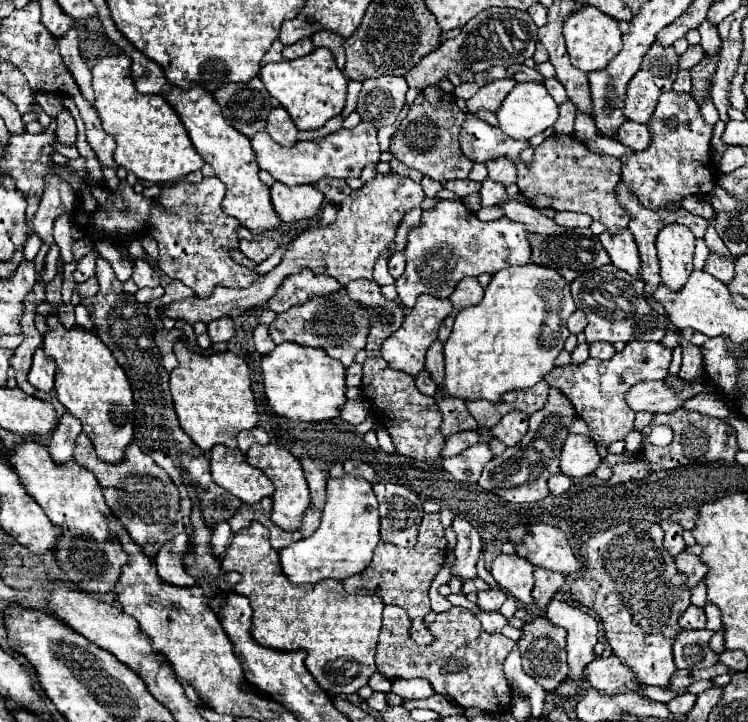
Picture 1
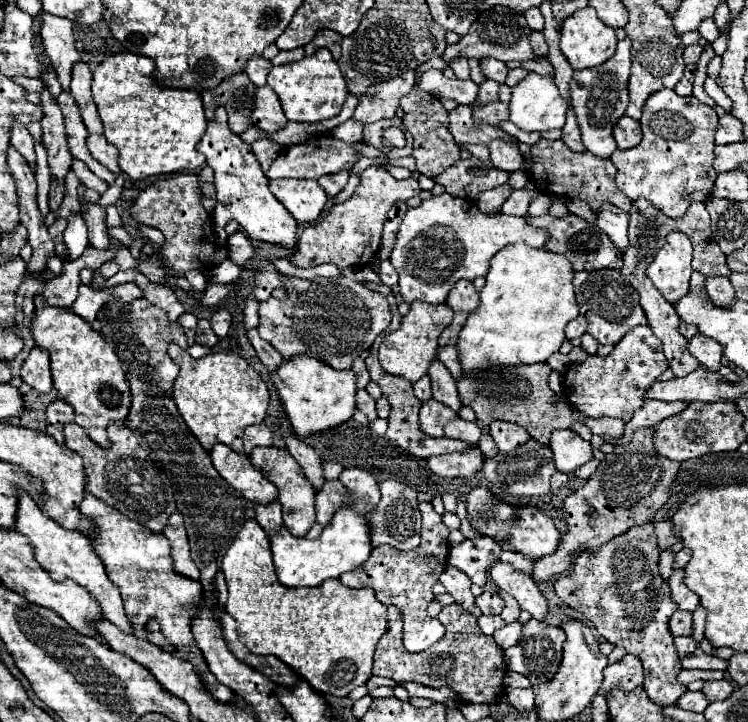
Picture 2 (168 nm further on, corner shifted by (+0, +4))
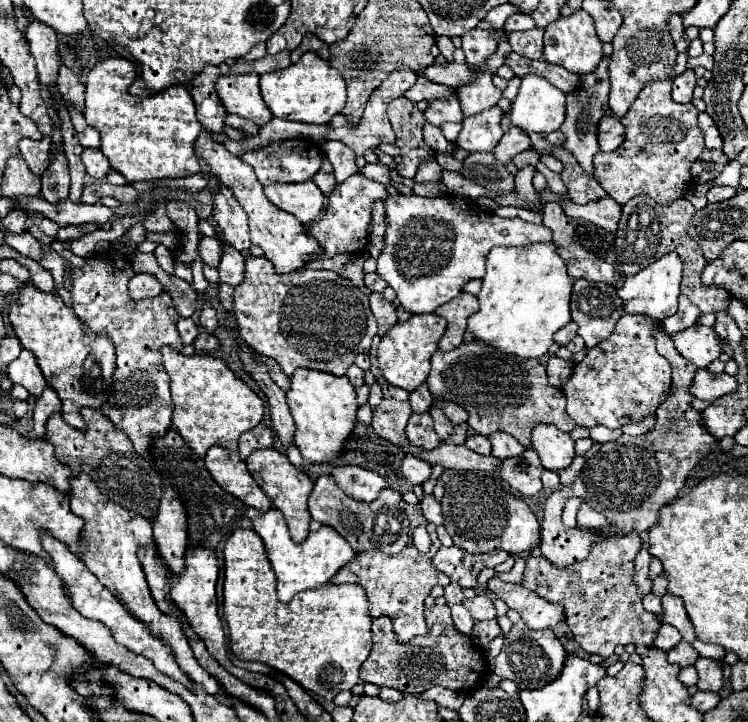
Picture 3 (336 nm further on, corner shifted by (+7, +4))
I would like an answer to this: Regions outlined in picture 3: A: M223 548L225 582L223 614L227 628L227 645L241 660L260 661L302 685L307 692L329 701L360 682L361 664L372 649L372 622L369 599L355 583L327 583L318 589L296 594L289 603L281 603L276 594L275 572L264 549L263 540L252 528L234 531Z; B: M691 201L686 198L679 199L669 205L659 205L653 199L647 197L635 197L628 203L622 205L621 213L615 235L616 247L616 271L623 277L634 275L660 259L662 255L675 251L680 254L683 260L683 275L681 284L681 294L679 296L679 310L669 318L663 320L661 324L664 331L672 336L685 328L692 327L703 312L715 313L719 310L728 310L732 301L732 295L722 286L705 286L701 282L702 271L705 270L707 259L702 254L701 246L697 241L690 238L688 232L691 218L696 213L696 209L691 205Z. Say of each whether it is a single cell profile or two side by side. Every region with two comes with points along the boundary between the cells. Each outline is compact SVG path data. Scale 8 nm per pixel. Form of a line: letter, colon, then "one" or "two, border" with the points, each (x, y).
A: one
B: two, border (681, 293), (691, 303), (702, 312)

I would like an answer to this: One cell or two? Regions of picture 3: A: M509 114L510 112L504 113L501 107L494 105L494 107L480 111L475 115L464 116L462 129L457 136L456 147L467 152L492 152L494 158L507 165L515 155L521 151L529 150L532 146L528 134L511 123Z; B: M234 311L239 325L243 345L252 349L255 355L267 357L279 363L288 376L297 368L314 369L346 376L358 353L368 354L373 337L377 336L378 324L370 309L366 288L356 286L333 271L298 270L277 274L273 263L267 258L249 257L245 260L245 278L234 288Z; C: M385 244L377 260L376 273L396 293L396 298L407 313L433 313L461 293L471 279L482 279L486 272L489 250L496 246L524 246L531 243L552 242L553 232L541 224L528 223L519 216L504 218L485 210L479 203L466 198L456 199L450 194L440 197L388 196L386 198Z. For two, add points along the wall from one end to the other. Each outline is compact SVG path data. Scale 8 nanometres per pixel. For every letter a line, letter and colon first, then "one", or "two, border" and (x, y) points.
A: two, border (504, 113), (500, 120), (502, 134), (492, 151)
B: one
C: one

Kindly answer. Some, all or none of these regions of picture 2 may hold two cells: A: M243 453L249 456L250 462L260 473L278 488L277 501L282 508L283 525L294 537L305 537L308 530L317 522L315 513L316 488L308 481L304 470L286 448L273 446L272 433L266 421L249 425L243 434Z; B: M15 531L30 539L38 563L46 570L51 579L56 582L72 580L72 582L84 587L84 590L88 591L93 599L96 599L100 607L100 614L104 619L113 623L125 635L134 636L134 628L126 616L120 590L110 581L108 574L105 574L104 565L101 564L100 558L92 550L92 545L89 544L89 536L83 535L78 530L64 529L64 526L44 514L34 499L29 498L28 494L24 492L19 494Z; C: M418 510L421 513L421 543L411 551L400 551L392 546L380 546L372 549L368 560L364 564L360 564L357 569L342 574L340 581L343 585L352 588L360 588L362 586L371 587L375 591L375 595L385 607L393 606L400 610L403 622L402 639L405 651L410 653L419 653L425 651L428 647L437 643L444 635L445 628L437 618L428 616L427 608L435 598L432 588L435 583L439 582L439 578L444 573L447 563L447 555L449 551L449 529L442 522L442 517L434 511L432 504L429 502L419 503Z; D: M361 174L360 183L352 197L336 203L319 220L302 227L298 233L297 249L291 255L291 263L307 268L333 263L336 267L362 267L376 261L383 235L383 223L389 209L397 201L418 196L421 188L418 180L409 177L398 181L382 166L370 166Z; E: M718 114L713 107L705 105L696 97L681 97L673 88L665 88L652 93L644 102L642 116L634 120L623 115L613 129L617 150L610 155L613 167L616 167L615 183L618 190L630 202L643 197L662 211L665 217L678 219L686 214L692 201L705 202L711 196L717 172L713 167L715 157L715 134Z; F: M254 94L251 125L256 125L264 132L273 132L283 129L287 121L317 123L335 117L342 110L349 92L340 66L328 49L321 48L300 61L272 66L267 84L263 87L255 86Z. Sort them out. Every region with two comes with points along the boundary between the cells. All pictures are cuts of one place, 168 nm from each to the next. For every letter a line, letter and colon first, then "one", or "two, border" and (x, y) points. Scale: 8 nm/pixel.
A: two, border (272, 446), (258, 445), (249, 453), (249, 456)
B: one
C: one
D: one
E: two, border (639, 120), (641, 140), (630, 148), (617, 149)
F: two, border (267, 83), (275, 92), (283, 114), (289, 120)

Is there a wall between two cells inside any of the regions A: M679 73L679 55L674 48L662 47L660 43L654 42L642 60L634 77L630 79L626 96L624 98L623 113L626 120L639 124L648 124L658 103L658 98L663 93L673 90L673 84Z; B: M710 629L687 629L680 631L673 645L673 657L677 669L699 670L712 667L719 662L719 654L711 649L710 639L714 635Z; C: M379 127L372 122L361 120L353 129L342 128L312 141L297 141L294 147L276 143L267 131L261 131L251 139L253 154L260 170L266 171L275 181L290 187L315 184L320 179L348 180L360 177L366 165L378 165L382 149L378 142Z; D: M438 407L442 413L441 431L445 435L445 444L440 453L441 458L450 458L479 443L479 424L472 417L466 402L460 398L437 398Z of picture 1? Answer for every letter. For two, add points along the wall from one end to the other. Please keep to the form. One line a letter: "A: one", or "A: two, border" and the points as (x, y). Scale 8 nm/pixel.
A: one
B: one
C: one
D: two, border (476, 430), (461, 430), (445, 437)

